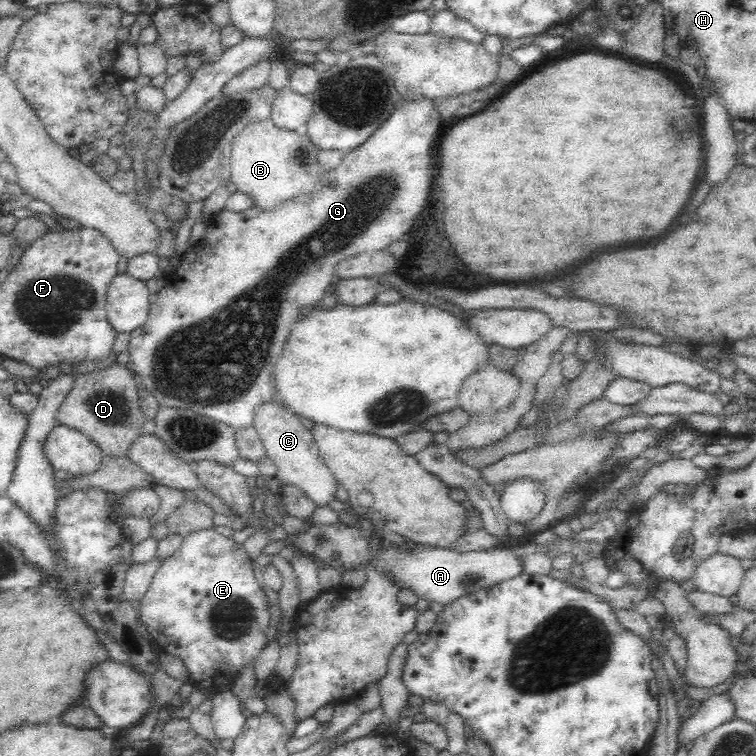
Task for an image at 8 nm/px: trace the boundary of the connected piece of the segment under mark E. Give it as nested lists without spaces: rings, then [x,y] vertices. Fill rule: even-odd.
[[[214,528],[191,532],[184,537],[180,549],[174,552],[171,558],[168,558],[158,567],[158,570],[156,570],[152,578],[147,594],[144,595],[142,602],[140,602],[139,613],[141,614],[142,621],[148,626],[150,637],[161,646],[162,651],[174,653],[184,660],[186,667],[188,667],[188,671],[190,671],[190,680],[192,680],[194,686],[198,687],[200,690],[216,694],[220,686],[226,686],[226,684],[234,682],[239,676],[239,672],[242,668],[245,668],[250,662],[254,664],[254,660],[256,660],[259,652],[266,646],[266,634],[270,624],[270,607],[267,597],[263,592],[263,588],[259,585],[254,576],[252,561],[253,559],[248,556],[244,544],[238,544],[234,539],[223,536]]]

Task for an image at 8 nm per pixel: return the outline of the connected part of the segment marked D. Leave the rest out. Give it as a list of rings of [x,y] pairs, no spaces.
[[[114,362],[110,368],[75,375],[70,392],[64,397],[55,414],[57,424],[73,428],[96,443],[103,454],[126,455],[127,446],[147,420],[141,411],[137,395],[137,378],[126,365]]]

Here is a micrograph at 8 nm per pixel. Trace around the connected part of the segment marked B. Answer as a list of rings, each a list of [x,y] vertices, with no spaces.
[[[271,116],[248,123],[232,140],[230,184],[234,190],[248,193],[257,200],[258,208],[272,208],[287,198],[309,193],[317,185],[322,168],[317,161],[316,147],[304,130],[279,128]]]

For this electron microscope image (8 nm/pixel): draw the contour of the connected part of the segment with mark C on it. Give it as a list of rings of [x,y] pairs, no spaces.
[[[275,400],[258,403],[253,408],[252,416],[251,425],[257,430],[268,458],[273,460],[277,468],[275,476],[283,484],[300,488],[316,506],[328,506],[328,502],[336,496],[338,480],[326,466],[311,430],[302,425],[298,415],[278,406]]]

